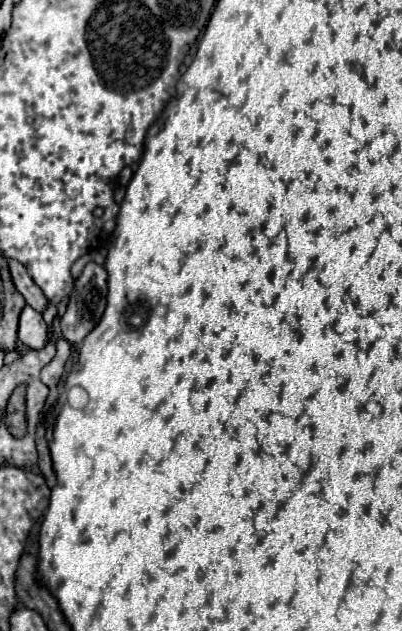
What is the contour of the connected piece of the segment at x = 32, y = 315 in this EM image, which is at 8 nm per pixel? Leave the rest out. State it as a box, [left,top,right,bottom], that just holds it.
[19,305,47,349]

